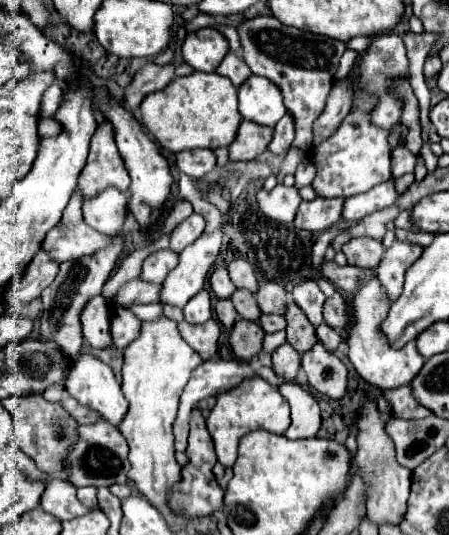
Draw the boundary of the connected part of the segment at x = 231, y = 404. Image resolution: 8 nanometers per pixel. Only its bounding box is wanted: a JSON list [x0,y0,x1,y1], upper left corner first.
[206,377,290,467]

